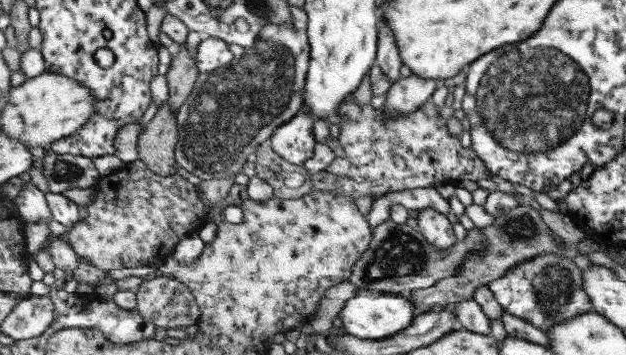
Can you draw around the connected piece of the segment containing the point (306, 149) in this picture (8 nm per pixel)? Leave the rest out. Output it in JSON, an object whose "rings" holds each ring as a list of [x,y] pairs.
{"rings":[[[300,111],[273,133],[273,150],[289,163],[303,166],[316,152],[318,141],[314,135],[314,121],[310,114]]]}

